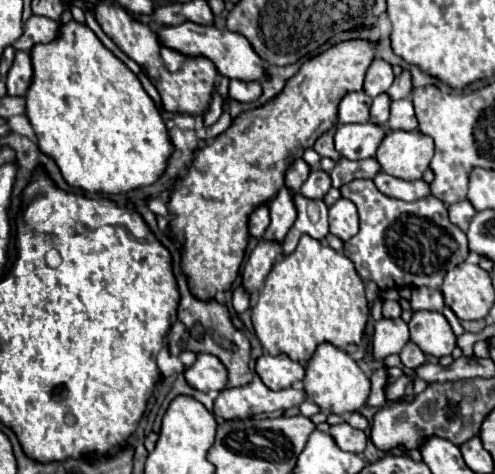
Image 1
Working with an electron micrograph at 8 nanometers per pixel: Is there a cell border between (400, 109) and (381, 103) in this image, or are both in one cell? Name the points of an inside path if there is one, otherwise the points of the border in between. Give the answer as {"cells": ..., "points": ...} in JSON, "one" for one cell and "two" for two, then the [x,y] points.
{"cells":"two","points":[[386,128],[387,122],[389,121],[390,105],[392,101]]}

